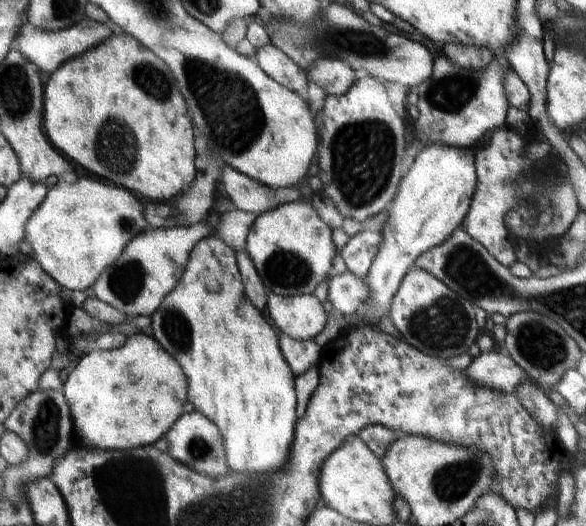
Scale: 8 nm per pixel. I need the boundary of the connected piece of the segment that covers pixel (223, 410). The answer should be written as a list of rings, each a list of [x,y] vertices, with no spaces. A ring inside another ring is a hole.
[[[215,235],[198,241],[177,285],[150,316],[149,333],[185,372],[188,401],[219,428],[230,469],[235,473],[275,473],[282,470],[290,454],[298,420],[296,377],[283,359],[275,331],[267,324],[263,312],[245,295],[235,250]]]

